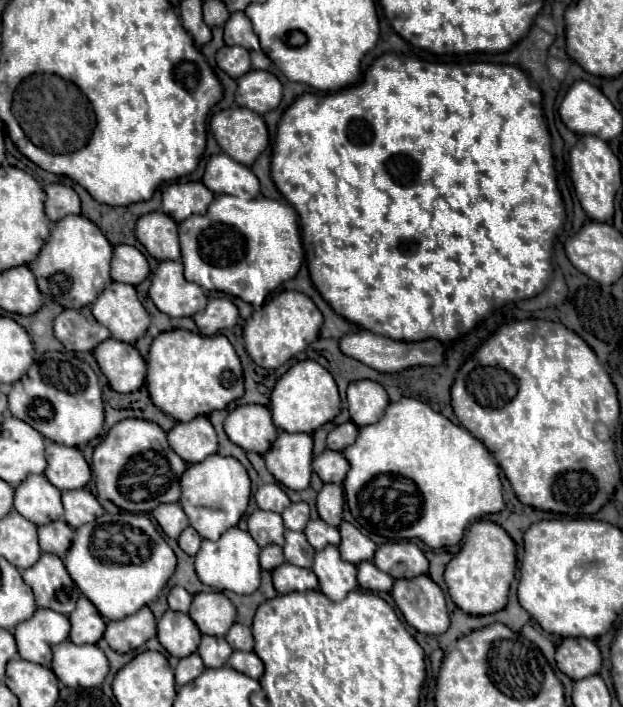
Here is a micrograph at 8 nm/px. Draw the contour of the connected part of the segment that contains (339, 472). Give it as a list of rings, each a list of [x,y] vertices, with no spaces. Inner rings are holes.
[[[325,450],[313,458],[313,470],[323,482],[343,484],[345,474],[349,470],[349,462],[345,460],[345,456],[341,452]]]

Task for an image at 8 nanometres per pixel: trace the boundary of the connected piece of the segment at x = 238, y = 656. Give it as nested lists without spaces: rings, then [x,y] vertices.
[[[233,652],[231,658],[227,660],[227,666],[237,672],[243,672],[255,680],[259,680],[263,676],[263,662],[255,652]]]

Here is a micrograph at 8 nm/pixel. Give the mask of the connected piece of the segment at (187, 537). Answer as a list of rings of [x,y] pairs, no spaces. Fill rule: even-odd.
[[[191,526],[185,528],[185,532],[181,532],[181,536],[179,536],[179,548],[181,548],[185,554],[195,556],[197,550],[199,550],[199,544],[201,544],[201,536],[199,536]]]

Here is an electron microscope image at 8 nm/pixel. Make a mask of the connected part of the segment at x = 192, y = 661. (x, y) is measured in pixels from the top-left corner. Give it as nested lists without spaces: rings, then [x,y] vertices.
[[[191,654],[179,660],[177,668],[175,668],[175,684],[177,686],[185,686],[189,682],[193,682],[197,676],[201,676],[205,670],[205,664],[201,660],[199,654]]]

